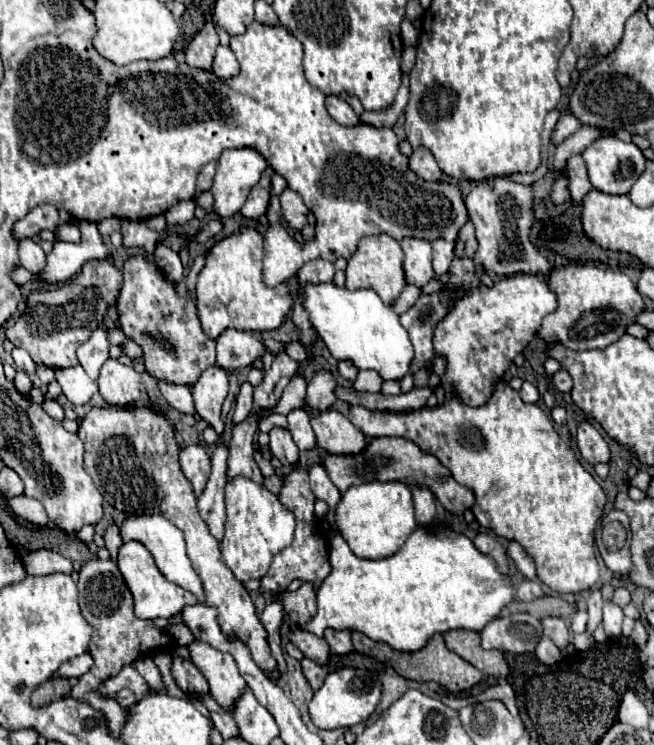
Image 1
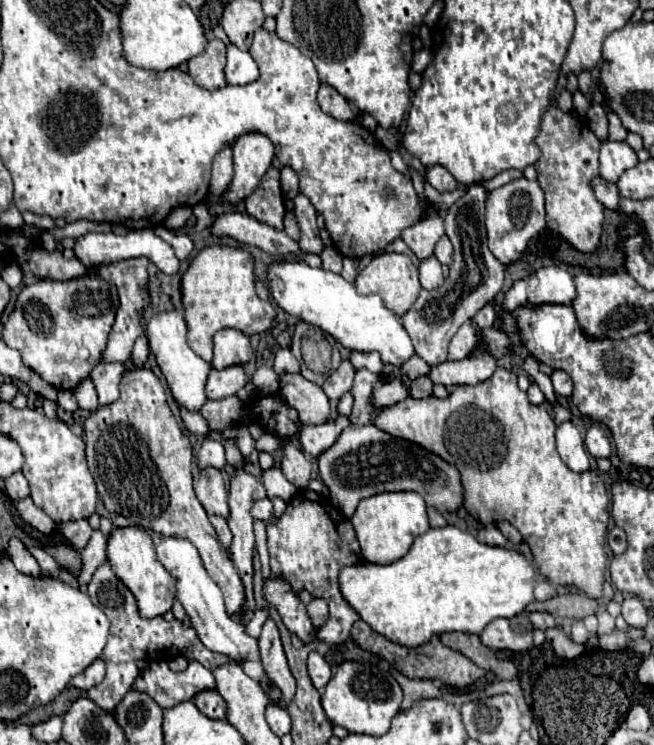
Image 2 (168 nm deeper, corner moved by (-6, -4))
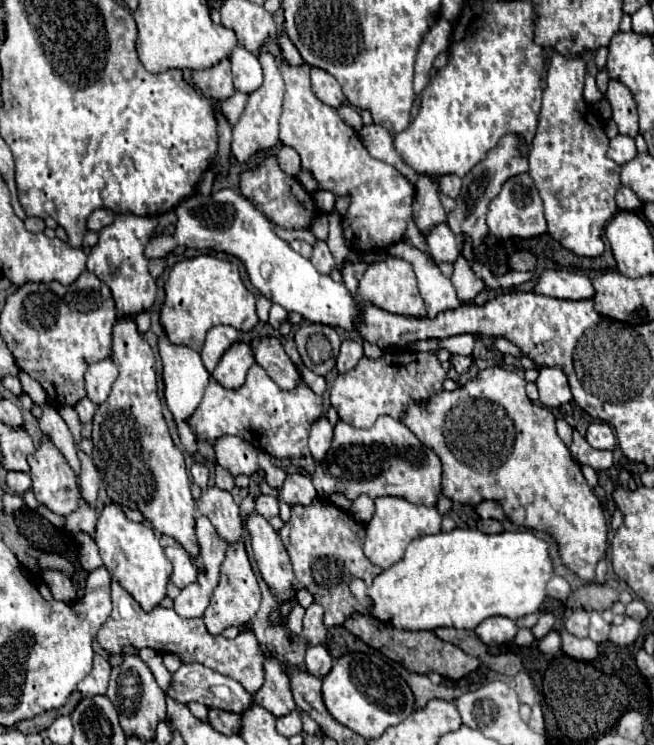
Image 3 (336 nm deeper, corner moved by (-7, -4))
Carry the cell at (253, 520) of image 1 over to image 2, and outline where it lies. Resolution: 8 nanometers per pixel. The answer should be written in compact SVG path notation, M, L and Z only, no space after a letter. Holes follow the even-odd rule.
M260 499L260 501L256 501L256 503L252 505L250 513L252 513L252 517L254 517L254 519L268 523L268 521L274 517L274 509L272 509L270 499Z

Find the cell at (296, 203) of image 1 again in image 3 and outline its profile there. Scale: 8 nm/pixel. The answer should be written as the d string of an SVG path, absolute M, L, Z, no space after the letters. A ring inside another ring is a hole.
M319 241L319 243L313 247L311 263L315 265L315 269L317 269L319 273L325 273L325 275L329 275L329 273L335 269L335 259L333 259L331 251L327 249L327 243L325 243L325 241Z

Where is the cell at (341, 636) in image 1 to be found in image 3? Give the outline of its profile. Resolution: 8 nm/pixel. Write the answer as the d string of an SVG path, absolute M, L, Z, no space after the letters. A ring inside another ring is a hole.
M315 497L309 507L295 505L291 507L291 519L279 531L281 541L285 543L291 563L293 563L293 589L305 587L315 603L325 609L325 625L343 625L351 613L369 614L369 610L359 606L359 601L351 595L349 583L351 579L373 579L373 571L381 571L371 565L371 561L363 555L365 541L365 525L355 521L347 511L341 511L325 497Z

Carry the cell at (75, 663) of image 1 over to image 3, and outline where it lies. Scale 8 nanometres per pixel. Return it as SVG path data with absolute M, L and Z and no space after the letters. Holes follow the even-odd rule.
M101 655L93 657L93 669L91 673L77 685L83 697L95 697L95 695L105 695L107 693L107 683L109 683L109 673L111 665L107 659Z

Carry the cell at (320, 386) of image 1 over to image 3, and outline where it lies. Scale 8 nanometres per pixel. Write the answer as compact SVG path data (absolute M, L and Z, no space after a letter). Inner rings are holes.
M353 339L343 341L339 357L337 357L337 371L345 373L345 371L353 369L361 357L363 357L363 345L361 343L357 343Z

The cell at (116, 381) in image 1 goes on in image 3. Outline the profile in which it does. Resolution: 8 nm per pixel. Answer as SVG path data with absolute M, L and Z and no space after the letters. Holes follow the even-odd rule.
M105 359L105 361L99 361L95 365L89 365L89 369L85 371L87 397L95 405L101 405L107 399L107 395L111 391L111 385L113 385L117 375L119 375L119 371L115 369L115 363L111 359Z

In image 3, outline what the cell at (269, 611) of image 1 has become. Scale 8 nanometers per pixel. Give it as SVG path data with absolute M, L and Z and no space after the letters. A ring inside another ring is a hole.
M273 657L265 659L265 683L255 693L255 703L271 711L275 717L283 717L297 709L291 697L287 675L281 671L279 661L275 661Z

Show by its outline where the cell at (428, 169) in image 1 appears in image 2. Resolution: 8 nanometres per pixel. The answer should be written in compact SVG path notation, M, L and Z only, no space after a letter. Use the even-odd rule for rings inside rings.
M430 165L426 167L426 173L424 173L424 179L440 193L444 191L450 191L450 189L456 189L456 179L452 177L452 187L450 187L450 173L442 167L442 165Z

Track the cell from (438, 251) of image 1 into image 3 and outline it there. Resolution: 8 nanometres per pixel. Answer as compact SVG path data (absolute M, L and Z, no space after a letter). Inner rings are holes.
M439 223L439 225L431 227L427 231L425 239L427 239L427 245L429 245L429 253L437 263L441 263L441 261L453 263L459 257L455 233L449 229L447 223Z

